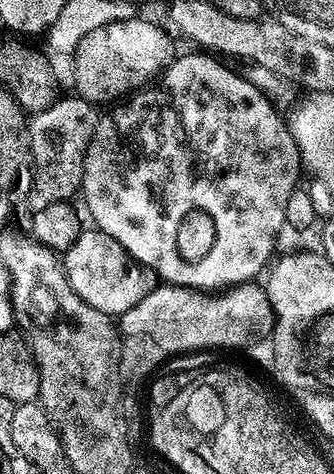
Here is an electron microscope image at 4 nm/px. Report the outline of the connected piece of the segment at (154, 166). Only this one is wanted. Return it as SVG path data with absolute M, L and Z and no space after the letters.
M206 51L193 52L186 53L183 57L182 54L175 56L157 83L135 92L125 103L115 104L111 113L103 112L99 116L84 159L80 198L82 197L91 219L94 220L91 221L93 228L104 231L104 235L112 235L112 239L116 239L116 243L120 243L120 247L124 247L128 255L132 255L140 264L152 270L165 284L218 291L223 287L253 282L257 278L254 276L262 268L267 268L268 262L275 256L274 244L278 241L278 232L286 225L284 210L288 207L288 199L292 191L299 188L298 176L303 176L304 170L302 156L296 147L296 139L290 134L287 118L283 114L281 117L274 110L273 103L269 101L271 98L261 93L252 83L248 83L248 79L241 72L233 73L228 66L221 65L226 63L217 56Z

